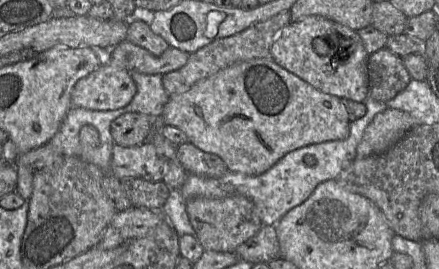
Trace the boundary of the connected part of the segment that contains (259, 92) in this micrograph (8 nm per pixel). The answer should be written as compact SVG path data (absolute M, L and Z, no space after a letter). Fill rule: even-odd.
M271 57L255 58L232 64L217 73L197 82L188 90L170 96L161 114L165 125L177 127L185 133L187 141L200 150L219 156L226 164L229 172L242 173L249 176L257 176L272 168L287 153L296 149L328 141L343 141L349 136L349 118L345 106L340 98L323 93L298 76L278 65Z

